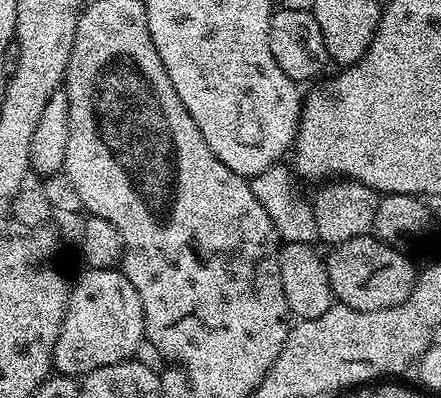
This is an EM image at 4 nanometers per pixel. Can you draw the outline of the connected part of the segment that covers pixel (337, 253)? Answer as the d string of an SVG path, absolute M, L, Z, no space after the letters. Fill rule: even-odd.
M375 235L347 239L347 243L332 246L325 266L334 298L355 311L379 311L403 303L411 295L419 272L418 266L413 266L405 257L408 256L402 250L383 243Z

